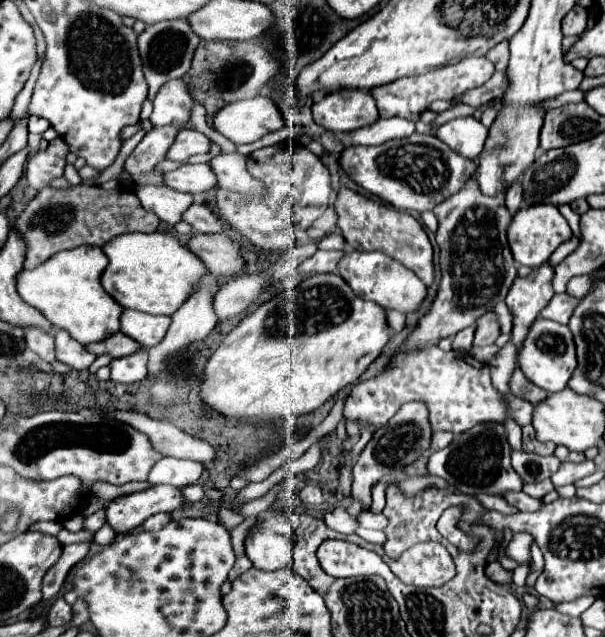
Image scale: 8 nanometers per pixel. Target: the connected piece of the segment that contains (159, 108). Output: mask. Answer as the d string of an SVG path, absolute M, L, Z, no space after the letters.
M182 80L166 82L154 98L154 112L150 116L152 126L176 126L186 128L190 122L194 100Z

